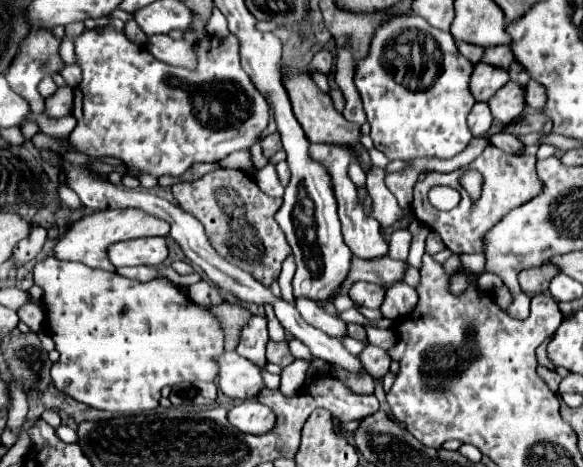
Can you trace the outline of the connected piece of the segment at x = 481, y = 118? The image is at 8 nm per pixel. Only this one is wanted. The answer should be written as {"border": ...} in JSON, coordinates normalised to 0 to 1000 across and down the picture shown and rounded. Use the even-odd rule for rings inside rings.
{"border":[[[818,218],[801,248],[801,270],[811,291],[828,291],[842,274],[842,261],[846,261],[842,236],[832,218]]]}

